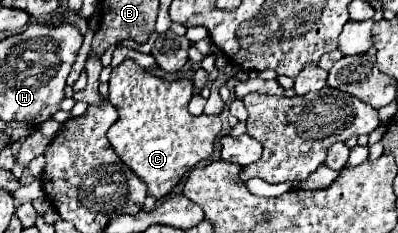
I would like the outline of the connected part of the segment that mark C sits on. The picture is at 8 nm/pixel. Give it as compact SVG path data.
M123 60L117 68L113 68L111 78L109 78L109 100L117 108L119 118L117 122L109 128L107 138L115 150L115 154L147 184L147 194L153 198L163 198L167 196L177 182L183 178L185 172L189 172L195 164L201 160L207 160L213 152L213 140L221 132L221 118L214 115L202 114L191 116L187 112L187 104L193 96L193 84L185 78L167 82L163 78L157 78L137 66L133 60Z

